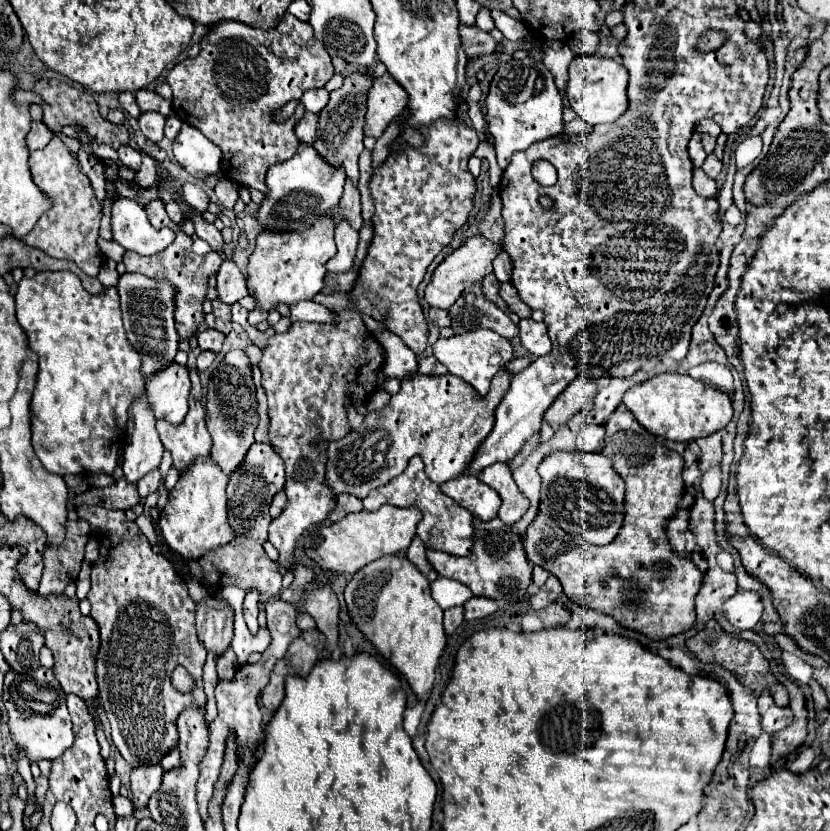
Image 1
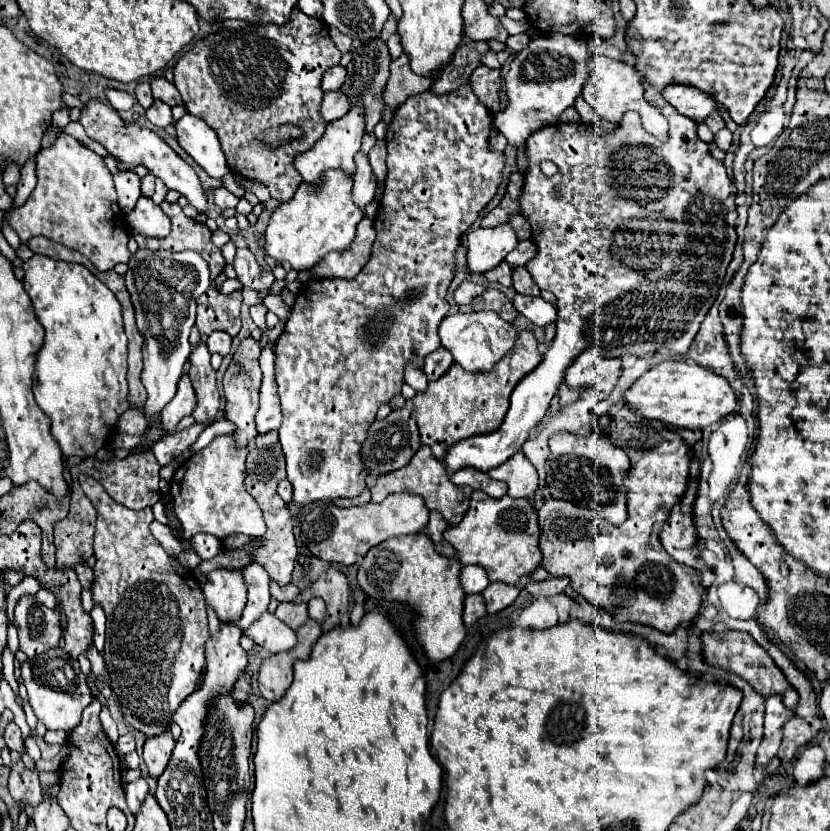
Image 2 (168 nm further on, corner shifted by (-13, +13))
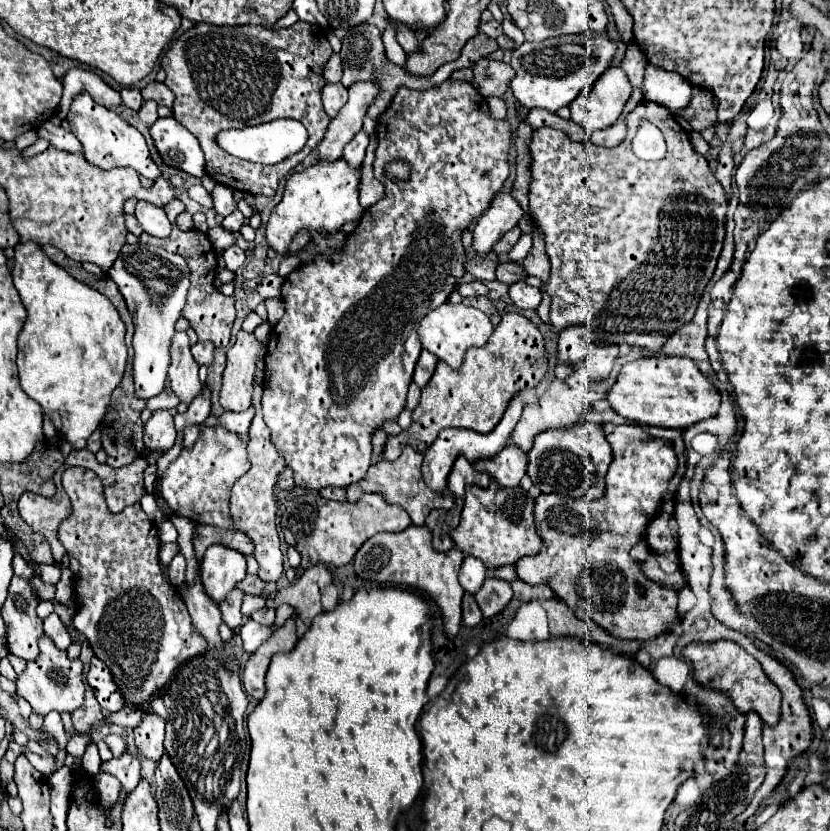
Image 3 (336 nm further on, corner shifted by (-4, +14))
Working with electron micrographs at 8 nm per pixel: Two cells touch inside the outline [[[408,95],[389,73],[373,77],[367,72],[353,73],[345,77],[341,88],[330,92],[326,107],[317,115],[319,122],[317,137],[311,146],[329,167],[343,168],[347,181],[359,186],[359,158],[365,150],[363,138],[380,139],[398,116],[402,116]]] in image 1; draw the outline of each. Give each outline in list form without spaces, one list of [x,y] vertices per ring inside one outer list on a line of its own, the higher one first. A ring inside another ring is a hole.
[[[367,72],[353,73],[345,77],[342,87],[330,92],[328,104],[317,115],[319,116],[317,137],[311,144],[317,155],[320,155],[329,167],[343,168],[347,181],[353,183],[353,187],[359,186],[359,158],[365,150],[363,127],[370,86],[372,86],[372,76]]]
[[[389,73],[381,77],[372,76],[372,86],[368,90],[365,104],[365,123],[363,134],[380,139],[398,116],[402,116],[407,103],[408,95]]]

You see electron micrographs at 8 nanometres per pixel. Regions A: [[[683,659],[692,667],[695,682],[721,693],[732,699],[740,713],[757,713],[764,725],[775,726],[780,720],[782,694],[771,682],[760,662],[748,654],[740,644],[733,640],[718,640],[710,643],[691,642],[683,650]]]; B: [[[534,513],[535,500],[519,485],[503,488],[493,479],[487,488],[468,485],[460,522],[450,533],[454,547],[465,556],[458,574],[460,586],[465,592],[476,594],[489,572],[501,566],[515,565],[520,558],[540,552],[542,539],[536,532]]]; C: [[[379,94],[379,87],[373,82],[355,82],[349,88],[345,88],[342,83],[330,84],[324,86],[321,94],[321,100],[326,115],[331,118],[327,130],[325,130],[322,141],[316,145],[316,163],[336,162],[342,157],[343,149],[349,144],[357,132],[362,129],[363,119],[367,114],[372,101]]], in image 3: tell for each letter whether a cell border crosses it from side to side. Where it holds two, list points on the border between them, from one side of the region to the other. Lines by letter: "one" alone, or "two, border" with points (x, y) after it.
A: one
B: two, border (465, 557), (473, 555), (483, 564), (488, 572)
C: two, border (347, 89), (347, 99), (332, 119)

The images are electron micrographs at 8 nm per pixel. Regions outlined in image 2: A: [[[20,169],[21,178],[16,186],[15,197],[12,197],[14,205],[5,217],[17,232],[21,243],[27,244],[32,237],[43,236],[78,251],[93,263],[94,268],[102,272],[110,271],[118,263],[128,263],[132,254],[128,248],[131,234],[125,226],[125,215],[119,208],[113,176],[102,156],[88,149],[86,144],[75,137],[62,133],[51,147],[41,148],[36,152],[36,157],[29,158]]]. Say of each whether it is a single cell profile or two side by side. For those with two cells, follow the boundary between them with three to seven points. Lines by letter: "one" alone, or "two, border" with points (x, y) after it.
A: two, border (35, 158), (37, 180), (35, 186), (24, 203), (11, 210)

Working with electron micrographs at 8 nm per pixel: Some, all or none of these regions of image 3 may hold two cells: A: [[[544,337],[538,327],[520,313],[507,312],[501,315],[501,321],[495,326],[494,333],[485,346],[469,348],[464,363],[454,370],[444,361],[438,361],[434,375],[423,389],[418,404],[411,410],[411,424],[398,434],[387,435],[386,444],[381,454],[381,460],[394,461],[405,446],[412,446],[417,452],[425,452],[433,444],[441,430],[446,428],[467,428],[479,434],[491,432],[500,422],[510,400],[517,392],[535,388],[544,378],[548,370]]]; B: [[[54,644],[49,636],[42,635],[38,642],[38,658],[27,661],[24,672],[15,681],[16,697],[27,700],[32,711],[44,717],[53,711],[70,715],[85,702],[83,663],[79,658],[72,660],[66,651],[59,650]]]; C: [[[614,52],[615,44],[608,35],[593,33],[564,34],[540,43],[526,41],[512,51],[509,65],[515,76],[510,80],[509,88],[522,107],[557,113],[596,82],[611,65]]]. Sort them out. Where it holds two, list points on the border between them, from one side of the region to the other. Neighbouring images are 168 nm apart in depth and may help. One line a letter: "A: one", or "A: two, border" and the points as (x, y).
A: one
B: one
C: one

